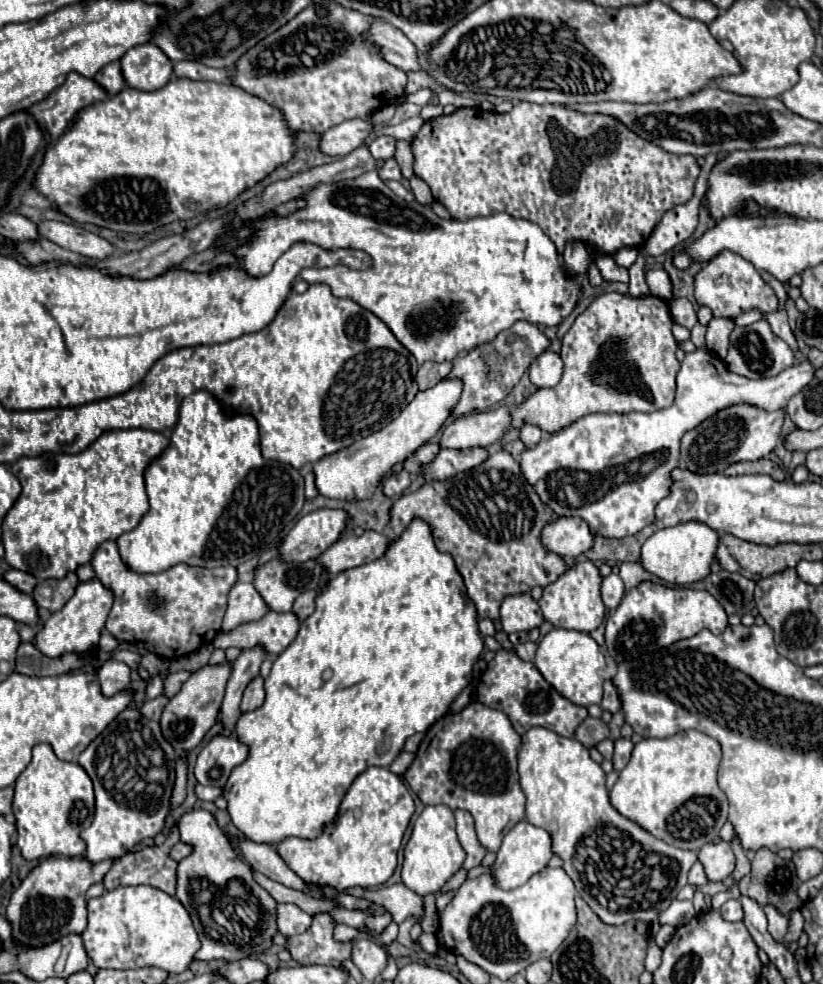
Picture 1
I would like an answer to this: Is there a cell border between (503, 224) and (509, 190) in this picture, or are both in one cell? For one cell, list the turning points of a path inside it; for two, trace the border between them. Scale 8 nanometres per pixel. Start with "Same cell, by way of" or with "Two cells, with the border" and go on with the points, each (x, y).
Two cells, with the border (451, 218), (457, 221), (466, 221), (482, 216), (508, 213), (511, 217), (532, 221), (555, 243)

